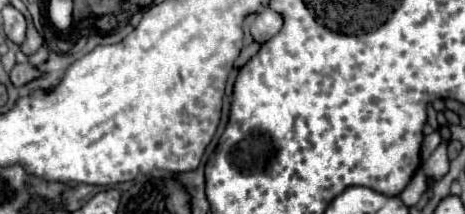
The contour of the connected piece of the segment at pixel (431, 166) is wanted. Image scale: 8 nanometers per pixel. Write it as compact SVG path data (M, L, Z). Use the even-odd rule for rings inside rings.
M441 139L439 147L433 151L433 155L423 163L423 169L429 177L439 179L449 171L449 157L447 157L447 139Z

